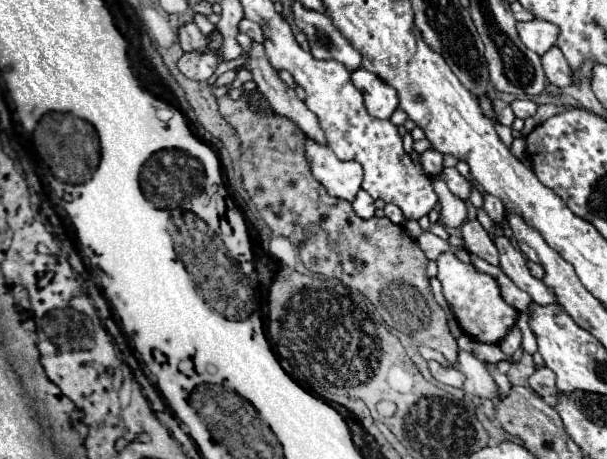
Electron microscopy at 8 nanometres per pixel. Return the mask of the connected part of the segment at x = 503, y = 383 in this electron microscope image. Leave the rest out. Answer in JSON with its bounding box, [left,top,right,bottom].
[484,361,511,397]

